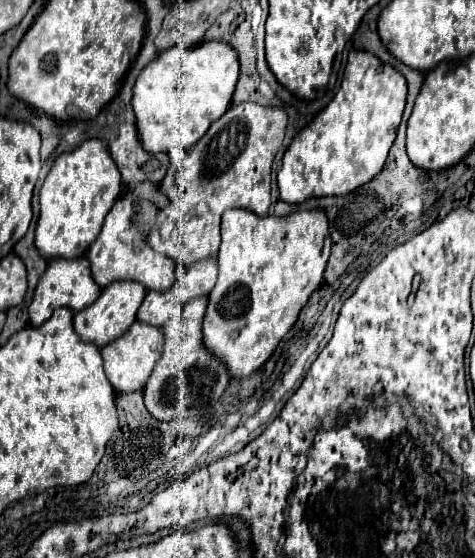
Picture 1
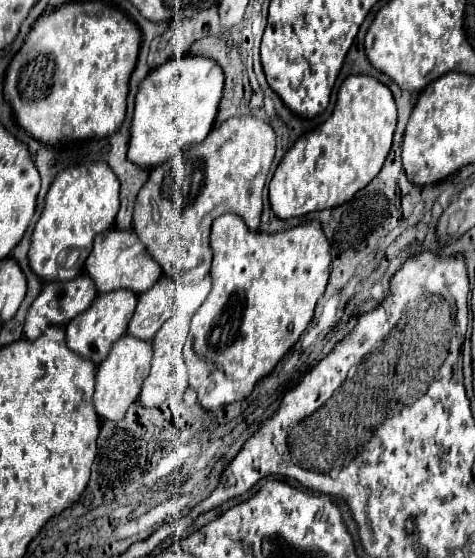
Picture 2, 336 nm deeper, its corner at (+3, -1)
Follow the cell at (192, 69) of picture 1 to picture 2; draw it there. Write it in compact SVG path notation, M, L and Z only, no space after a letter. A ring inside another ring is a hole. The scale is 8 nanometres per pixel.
M178 57L152 69L140 83L130 127L128 159L144 169L170 161L174 155L198 145L212 131L222 97L224 73L208 57Z

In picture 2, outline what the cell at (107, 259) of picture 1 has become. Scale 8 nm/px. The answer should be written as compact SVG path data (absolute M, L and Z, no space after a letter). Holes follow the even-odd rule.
M110 229L106 235L98 235L94 239L92 253L86 259L86 273L90 275L90 279L94 279L98 293L108 293L114 289L130 289L136 295L140 295L160 279L162 269L148 255L146 247L142 245L142 241L134 231Z

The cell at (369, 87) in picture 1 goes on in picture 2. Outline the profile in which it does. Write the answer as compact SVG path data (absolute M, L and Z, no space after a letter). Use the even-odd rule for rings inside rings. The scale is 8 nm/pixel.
M350 75L338 93L338 101L330 119L320 125L316 131L302 135L290 151L284 155L276 173L270 181L270 205L278 219L292 219L312 211L332 209L350 201L360 189L364 189L382 169L396 129L396 105L390 95L390 89L374 77Z

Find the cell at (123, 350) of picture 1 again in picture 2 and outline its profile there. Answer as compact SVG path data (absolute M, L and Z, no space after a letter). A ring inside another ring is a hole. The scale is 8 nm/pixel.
M122 335L110 349L108 357L98 365L96 373L96 391L94 391L94 409L102 419L118 421L126 415L128 407L138 399L140 387L150 373L152 345L148 341L136 339L132 335Z

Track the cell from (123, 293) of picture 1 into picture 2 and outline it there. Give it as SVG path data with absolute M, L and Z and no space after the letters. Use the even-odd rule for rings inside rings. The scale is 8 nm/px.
M116 289L110 293L98 295L98 299L94 299L92 307L88 307L82 315L78 315L78 319L72 319L66 325L66 345L74 353L90 359L92 363L102 363L106 359L112 343L118 341L126 333L126 327L132 319L134 309L136 309L136 295L128 289Z

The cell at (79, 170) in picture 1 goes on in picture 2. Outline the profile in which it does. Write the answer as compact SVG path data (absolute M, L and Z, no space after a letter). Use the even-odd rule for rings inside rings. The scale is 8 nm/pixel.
M80 163L60 171L46 195L44 211L34 227L30 241L30 267L42 281L70 281L84 271L84 261L92 251L94 237L114 227L114 219L120 207L120 183L114 171L98 163ZM60 253L72 255L74 261L58 263Z

